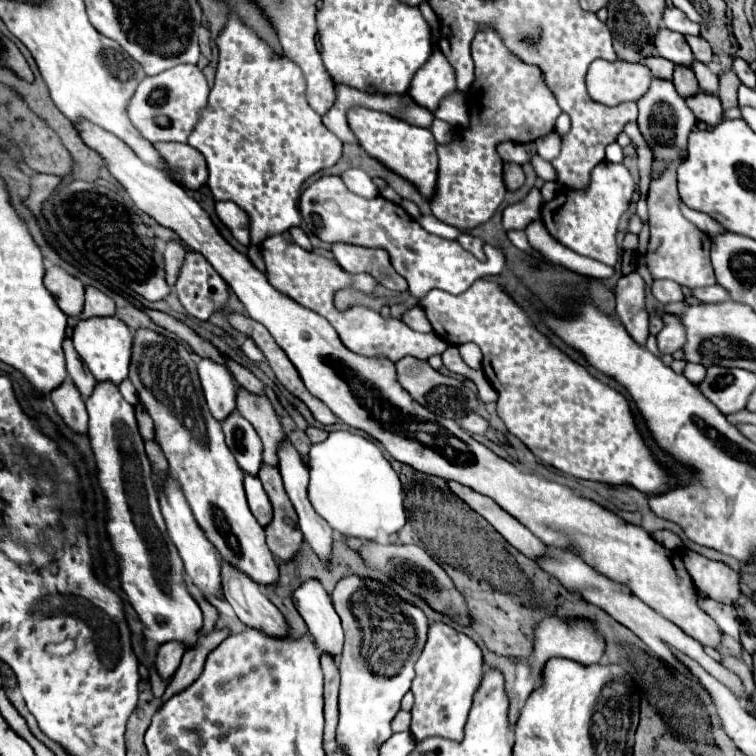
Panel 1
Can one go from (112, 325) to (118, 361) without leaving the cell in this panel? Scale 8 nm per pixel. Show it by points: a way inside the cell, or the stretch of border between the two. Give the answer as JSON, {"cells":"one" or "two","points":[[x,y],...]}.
{"cells":"one","points":[[113,366]]}

